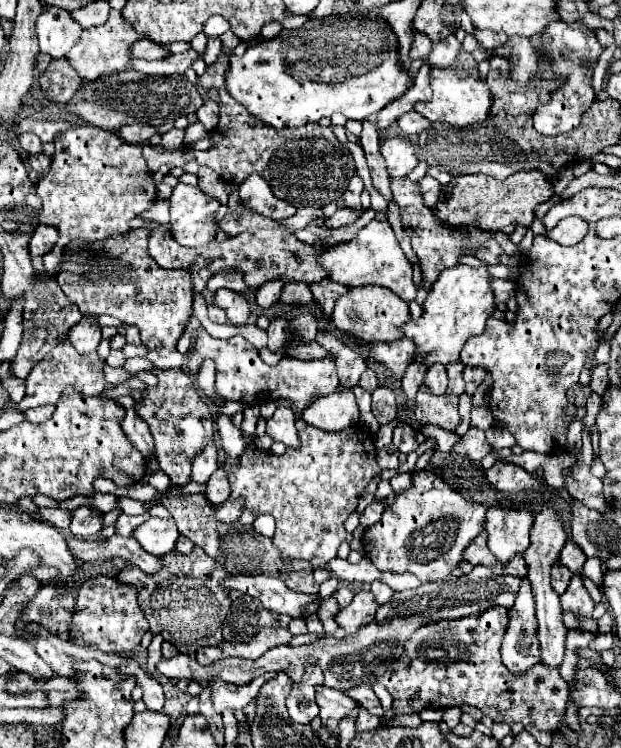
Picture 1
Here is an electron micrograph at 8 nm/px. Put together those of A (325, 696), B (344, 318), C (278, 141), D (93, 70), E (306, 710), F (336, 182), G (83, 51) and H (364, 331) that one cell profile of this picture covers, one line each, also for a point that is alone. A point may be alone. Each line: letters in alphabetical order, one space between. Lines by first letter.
A
B H
C F
D G
E

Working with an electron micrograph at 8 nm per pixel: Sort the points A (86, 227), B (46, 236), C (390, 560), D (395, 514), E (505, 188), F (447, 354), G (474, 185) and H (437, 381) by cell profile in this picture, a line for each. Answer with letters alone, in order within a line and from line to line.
A
B
C D
E G
F
H

